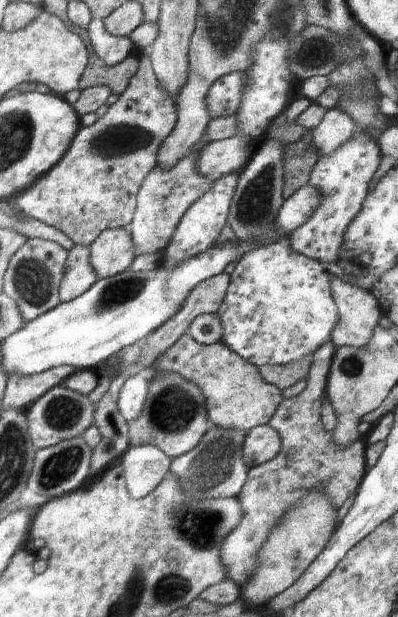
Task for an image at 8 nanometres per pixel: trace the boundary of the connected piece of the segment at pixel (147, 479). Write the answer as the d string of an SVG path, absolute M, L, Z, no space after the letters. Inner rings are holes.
M130 444L120 460L130 493L136 498L144 498L157 489L170 471L171 461L153 444Z

